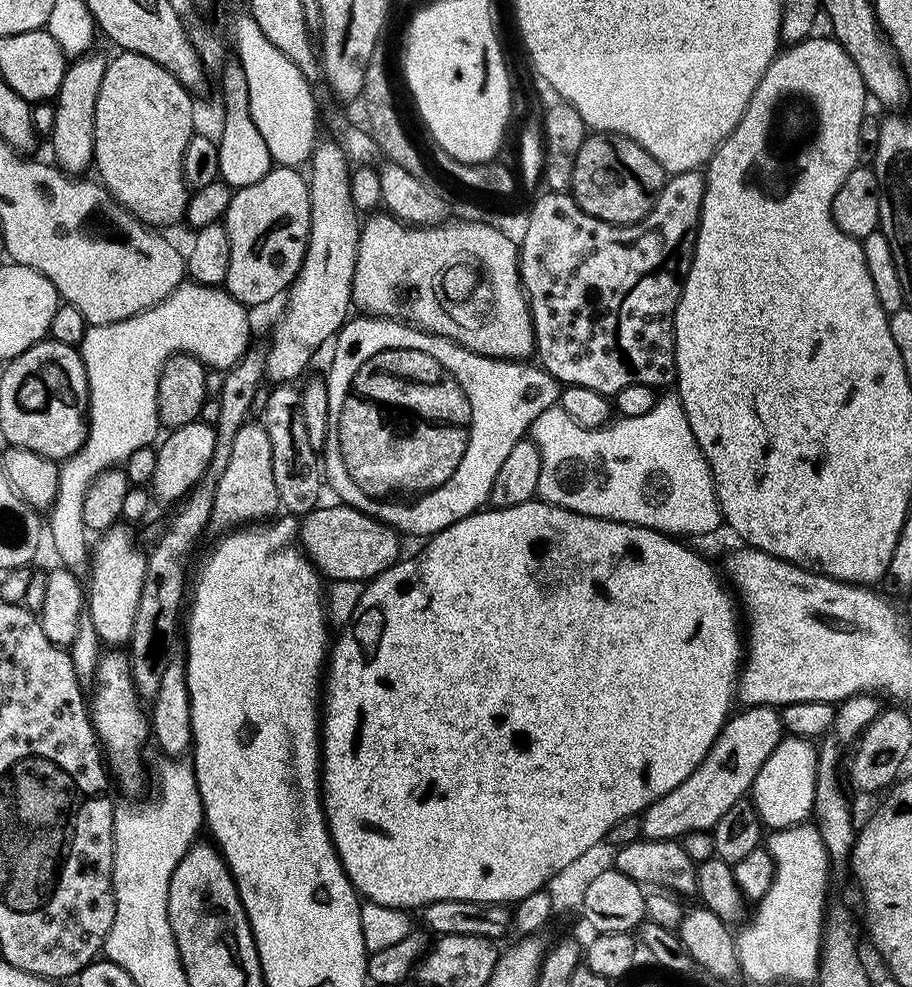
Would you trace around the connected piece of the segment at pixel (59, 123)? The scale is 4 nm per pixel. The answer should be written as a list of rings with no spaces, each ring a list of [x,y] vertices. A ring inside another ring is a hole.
[[[85,54],[67,65],[62,86],[56,92],[54,105],[56,113],[52,116],[52,156],[55,167],[69,174],[84,174],[94,164],[94,110],[98,106],[98,90],[102,90],[102,78],[108,69],[109,57]]]

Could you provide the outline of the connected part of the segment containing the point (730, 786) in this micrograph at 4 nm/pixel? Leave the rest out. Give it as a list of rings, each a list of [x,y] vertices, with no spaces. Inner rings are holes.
[[[748,706],[745,712],[729,715],[716,741],[693,772],[687,773],[672,790],[644,809],[639,817],[645,840],[674,840],[692,832],[712,830],[730,806],[749,795],[766,758],[785,735],[780,712],[772,706]]]

